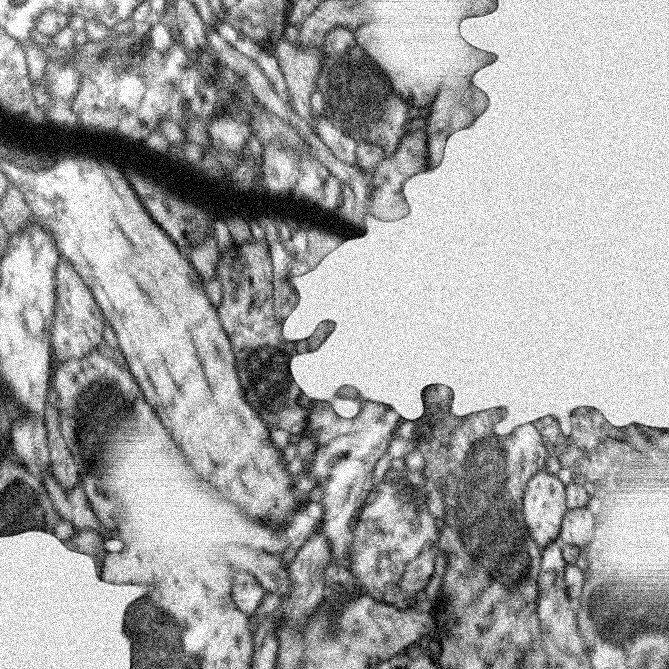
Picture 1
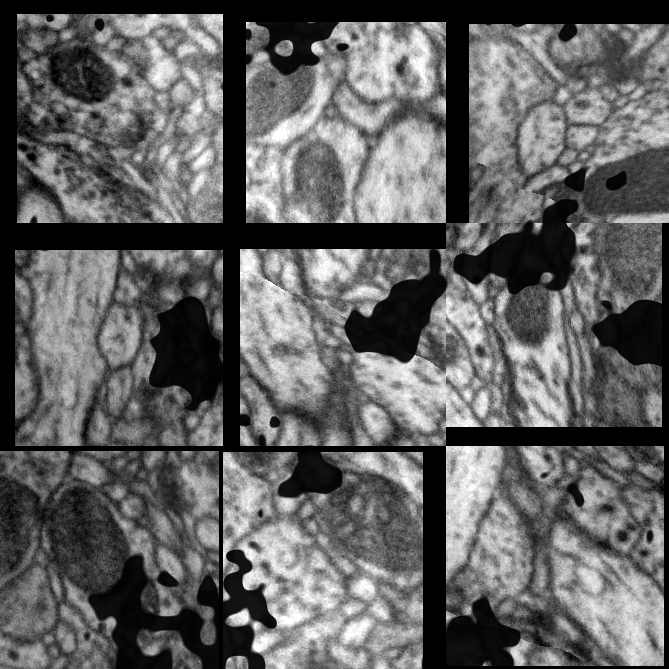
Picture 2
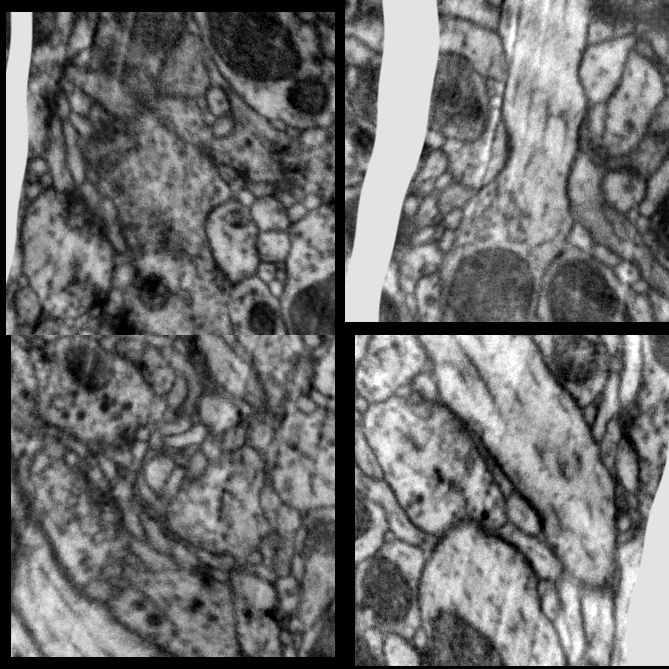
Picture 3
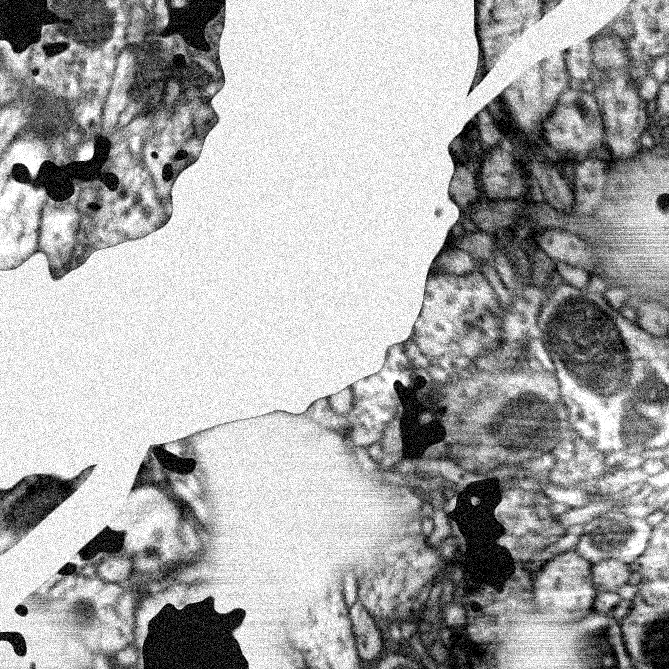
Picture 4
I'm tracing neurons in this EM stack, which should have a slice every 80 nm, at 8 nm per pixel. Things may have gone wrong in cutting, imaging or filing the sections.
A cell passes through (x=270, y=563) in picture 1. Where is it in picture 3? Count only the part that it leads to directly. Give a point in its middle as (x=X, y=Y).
(x=544, y=562)

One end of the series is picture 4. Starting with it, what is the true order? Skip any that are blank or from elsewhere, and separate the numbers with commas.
4, 2, 3, 1

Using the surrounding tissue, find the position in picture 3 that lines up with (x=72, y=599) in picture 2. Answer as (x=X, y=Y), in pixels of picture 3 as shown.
(x=225, y=76)

